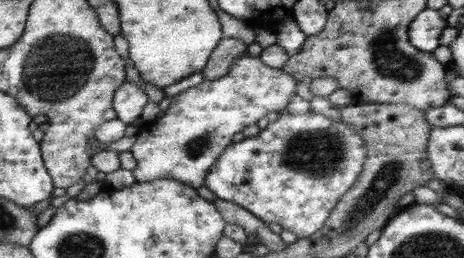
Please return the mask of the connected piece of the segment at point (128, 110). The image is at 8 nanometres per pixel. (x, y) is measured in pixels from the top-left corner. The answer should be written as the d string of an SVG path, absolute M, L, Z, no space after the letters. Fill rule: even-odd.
M131 81L123 83L117 89L116 96L112 101L117 110L119 121L127 125L134 123L136 119L141 117L147 102L147 93L141 87L135 85L135 83L131 83Z

